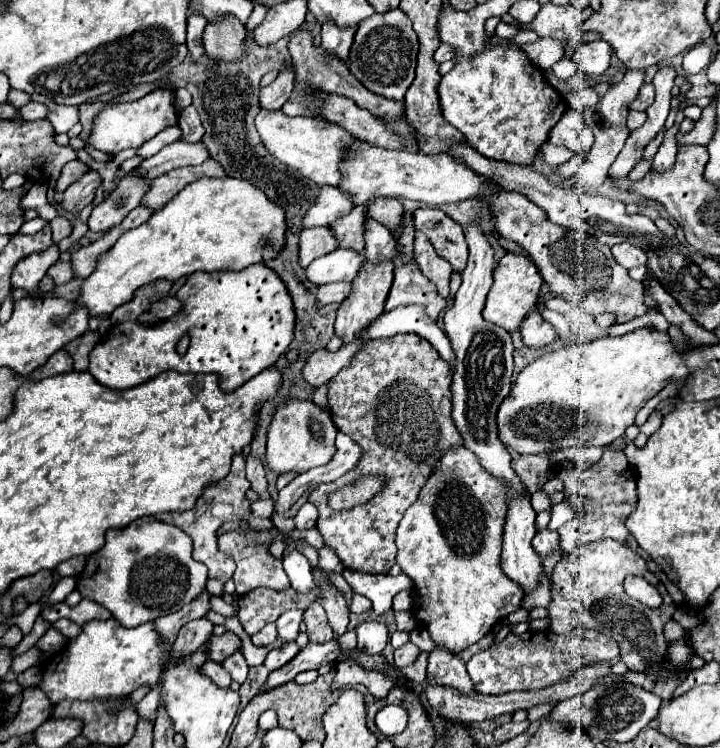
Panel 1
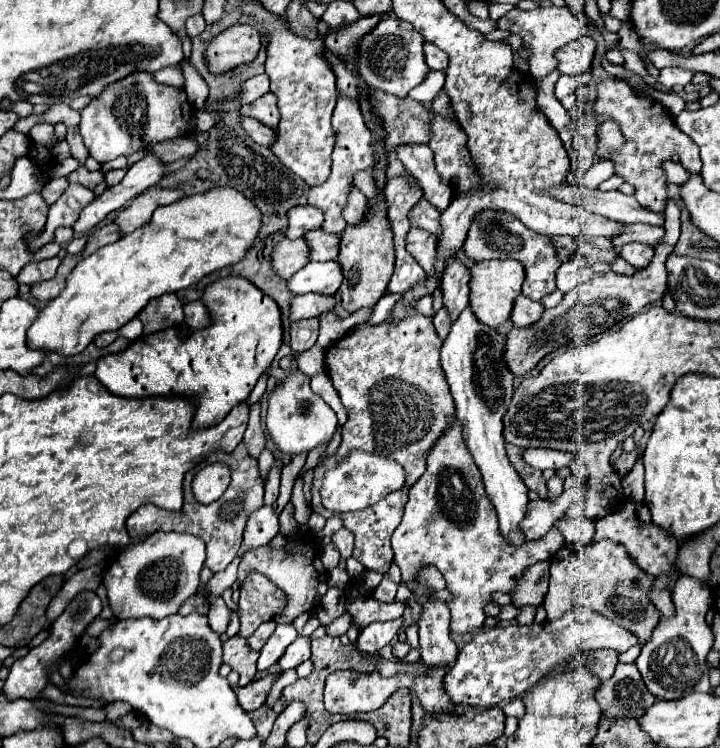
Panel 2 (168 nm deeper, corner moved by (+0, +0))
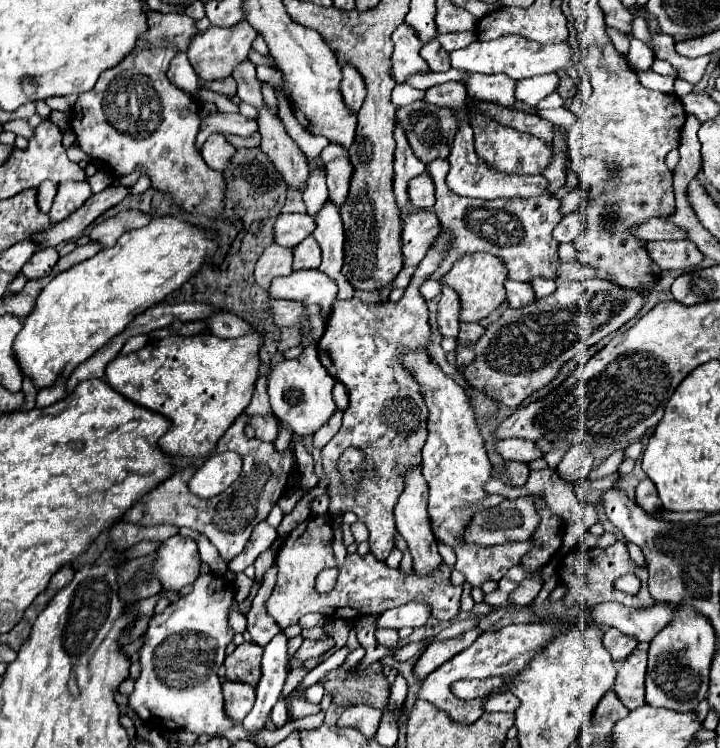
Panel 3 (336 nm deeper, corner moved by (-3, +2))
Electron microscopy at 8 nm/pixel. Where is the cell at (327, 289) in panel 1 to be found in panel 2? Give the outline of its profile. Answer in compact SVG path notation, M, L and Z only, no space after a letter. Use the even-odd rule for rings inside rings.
M319 293L297 295L291 301L291 321L309 319L309 317L321 315L325 311L331 311L335 305L337 305L337 297L335 295L319 295Z

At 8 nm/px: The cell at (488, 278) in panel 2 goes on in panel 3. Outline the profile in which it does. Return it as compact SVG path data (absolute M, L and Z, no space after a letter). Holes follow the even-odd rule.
M472 253L472 255L462 255L440 281L444 287L450 287L458 293L462 309L460 321L480 321L482 317L490 315L506 301L506 291L504 291L506 279L508 279L506 269L502 267L502 261L498 257L488 253Z

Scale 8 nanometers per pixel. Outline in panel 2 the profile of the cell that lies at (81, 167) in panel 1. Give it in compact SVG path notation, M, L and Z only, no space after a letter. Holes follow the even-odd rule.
M63 177L63 179L51 179L45 185L45 189L43 189L41 195L51 205L51 203L55 203L61 197L61 193L63 193L63 189L67 189L67 185L69 185L69 179L67 177Z

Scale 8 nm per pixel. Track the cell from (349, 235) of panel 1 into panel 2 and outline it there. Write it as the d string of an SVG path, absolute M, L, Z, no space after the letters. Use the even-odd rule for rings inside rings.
M313 229L305 237L307 237L307 241L309 241L311 249L313 249L311 261L331 261L331 259L337 259L341 235L325 233L323 229Z

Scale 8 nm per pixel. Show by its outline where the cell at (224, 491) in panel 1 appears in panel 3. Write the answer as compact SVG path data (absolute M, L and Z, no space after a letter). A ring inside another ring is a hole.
M242 413L232 423L232 427L224 433L224 437L218 441L216 453L236 451L236 453L242 455L242 461L244 461L240 477L224 493L220 493L212 499L194 497L188 491L188 479L192 477L194 467L188 467L184 471L178 471L170 479L166 479L162 485L158 485L148 495L140 497L130 507L130 511L124 513L122 519L126 523L136 523L136 525L170 523L170 525L176 525L176 527L194 529L194 531L206 535L212 541L212 545L220 551L222 559L226 563L230 563L244 549L246 541L250 539L252 529L268 517L270 509L276 505L280 495L286 491L288 481L290 481L290 477L296 469L296 461L294 461L294 455L290 453L290 449L280 453L280 451L274 449L274 443L266 443L266 441L260 441L260 439L248 439L244 435L244 423L248 419L250 417Z

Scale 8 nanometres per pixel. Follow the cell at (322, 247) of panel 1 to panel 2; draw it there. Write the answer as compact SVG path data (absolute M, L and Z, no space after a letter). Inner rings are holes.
M305 237L299 239L283 239L273 251L273 267L279 275L293 277L301 267L311 261L311 247Z

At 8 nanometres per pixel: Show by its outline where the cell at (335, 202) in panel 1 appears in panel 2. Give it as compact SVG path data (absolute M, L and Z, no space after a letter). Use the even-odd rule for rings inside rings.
M299 205L289 209L287 213L289 227L287 227L287 237L297 239L303 237L311 229L319 229L323 225L323 211L313 207L313 205Z

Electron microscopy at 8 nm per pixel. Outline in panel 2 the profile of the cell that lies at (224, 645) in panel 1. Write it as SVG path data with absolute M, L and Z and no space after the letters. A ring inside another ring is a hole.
M237 635L223 643L223 663L231 665L231 669L241 675L239 683L243 687L253 681L253 677L257 673L257 659L259 659L259 653L253 651L247 645L247 641Z

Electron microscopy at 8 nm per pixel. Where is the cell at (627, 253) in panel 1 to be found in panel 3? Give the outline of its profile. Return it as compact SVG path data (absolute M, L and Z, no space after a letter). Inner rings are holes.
M650 241L648 251L660 269L692 269L704 259L692 241Z

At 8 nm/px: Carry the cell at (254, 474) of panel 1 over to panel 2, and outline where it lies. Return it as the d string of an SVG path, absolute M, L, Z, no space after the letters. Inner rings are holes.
M261 401L251 405L251 417L249 417L249 425L247 425L245 439L243 439L247 451L253 459L257 459L261 455L261 451L265 449L265 433L259 423L259 413L261 413Z

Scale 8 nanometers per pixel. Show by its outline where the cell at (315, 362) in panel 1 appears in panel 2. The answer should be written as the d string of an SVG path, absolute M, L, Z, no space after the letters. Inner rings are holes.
M313 345L311 349L303 351L299 357L297 357L297 369L307 377L313 377L317 373L325 373L325 347L317 347Z

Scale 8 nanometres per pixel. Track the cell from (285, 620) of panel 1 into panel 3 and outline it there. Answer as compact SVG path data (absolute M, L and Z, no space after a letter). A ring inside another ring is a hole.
M278 633L266 647L264 647L264 659L262 659L262 679L256 687L256 703L248 717L242 721L248 731L260 731L264 729L264 721L282 695L282 687L286 681L286 643L288 639L284 633Z

